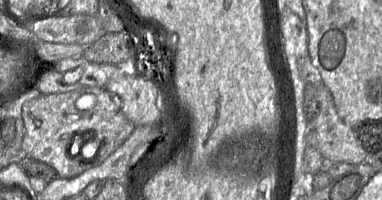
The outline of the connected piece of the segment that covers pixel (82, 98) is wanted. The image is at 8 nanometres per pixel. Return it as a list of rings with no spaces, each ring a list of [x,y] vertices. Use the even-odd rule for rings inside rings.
[[[100,87],[81,88],[50,95],[41,94],[24,103],[22,118],[24,123],[22,150],[28,157],[50,165],[60,178],[76,177],[85,170],[101,164],[125,142],[136,127],[123,114],[120,98]],[[71,142],[79,142],[75,157],[69,155]],[[92,147],[97,148],[96,155],[84,158],[83,155],[90,152]]]

